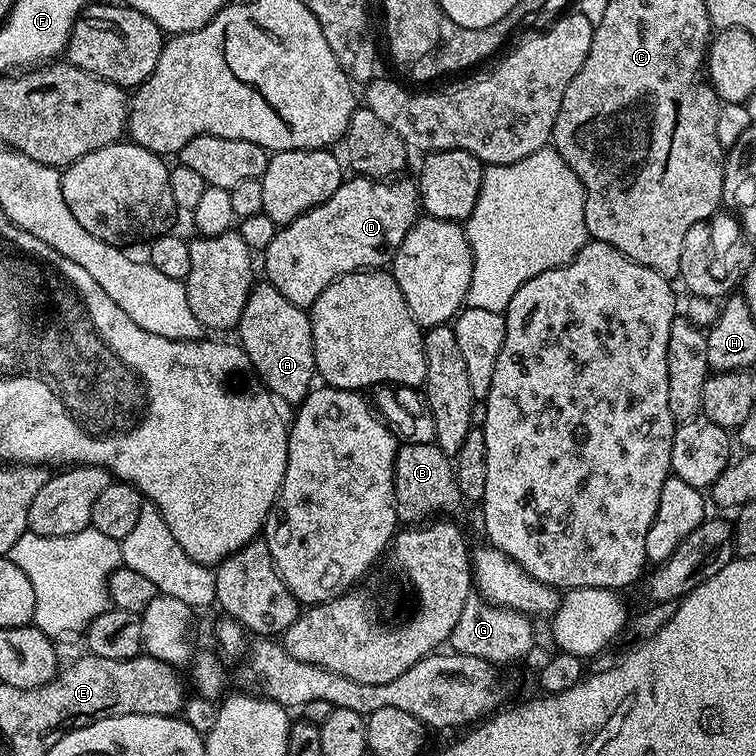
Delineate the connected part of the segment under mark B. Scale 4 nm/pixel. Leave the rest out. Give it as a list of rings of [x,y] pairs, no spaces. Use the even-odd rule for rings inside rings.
[[[435,442],[401,443],[397,447],[394,462],[394,494],[396,495],[396,519],[408,526],[415,525],[417,522],[427,522],[441,514],[452,514],[452,511],[462,504],[453,461]]]

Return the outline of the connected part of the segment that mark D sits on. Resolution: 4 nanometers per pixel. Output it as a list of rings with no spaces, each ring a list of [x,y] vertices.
[[[353,175],[326,202],[314,206],[292,224],[283,225],[262,254],[267,283],[274,285],[278,294],[290,298],[294,306],[308,310],[330,282],[351,272],[391,265],[402,238],[406,238],[422,212],[417,181],[404,179],[372,180]]]

